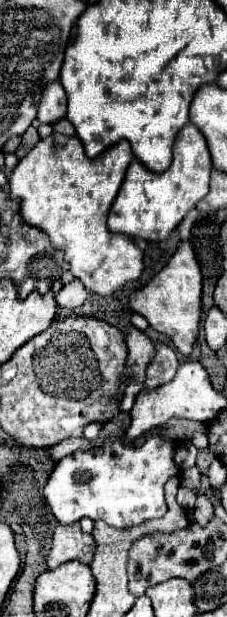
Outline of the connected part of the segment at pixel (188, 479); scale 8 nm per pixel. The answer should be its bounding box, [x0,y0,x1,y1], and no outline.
[181,465,201,495]

